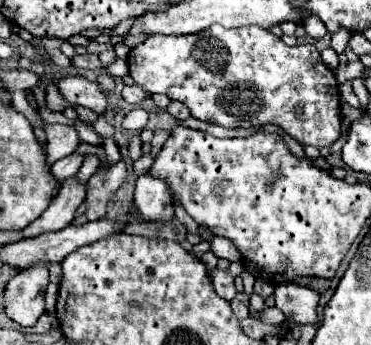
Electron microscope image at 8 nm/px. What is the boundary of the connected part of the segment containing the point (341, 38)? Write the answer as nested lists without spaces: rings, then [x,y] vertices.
[[[339,28],[337,32],[331,34],[331,48],[333,48],[335,52],[343,52],[343,50],[347,48],[351,36],[353,36],[351,30],[341,30],[341,28]]]

